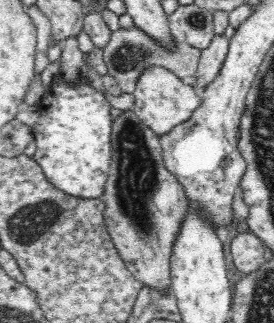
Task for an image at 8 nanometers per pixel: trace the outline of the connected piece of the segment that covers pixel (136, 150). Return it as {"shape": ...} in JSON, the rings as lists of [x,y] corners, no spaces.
{"shape":[[[132,109],[125,110],[121,116],[113,119],[111,139],[110,171],[103,194],[106,205],[104,223],[120,257],[127,270],[133,275],[134,280],[139,280],[145,286],[166,293],[171,291],[170,256],[173,245],[182,225],[181,222],[185,219],[189,210],[185,189],[164,164],[160,137],[153,133],[153,130],[148,128]]]}

